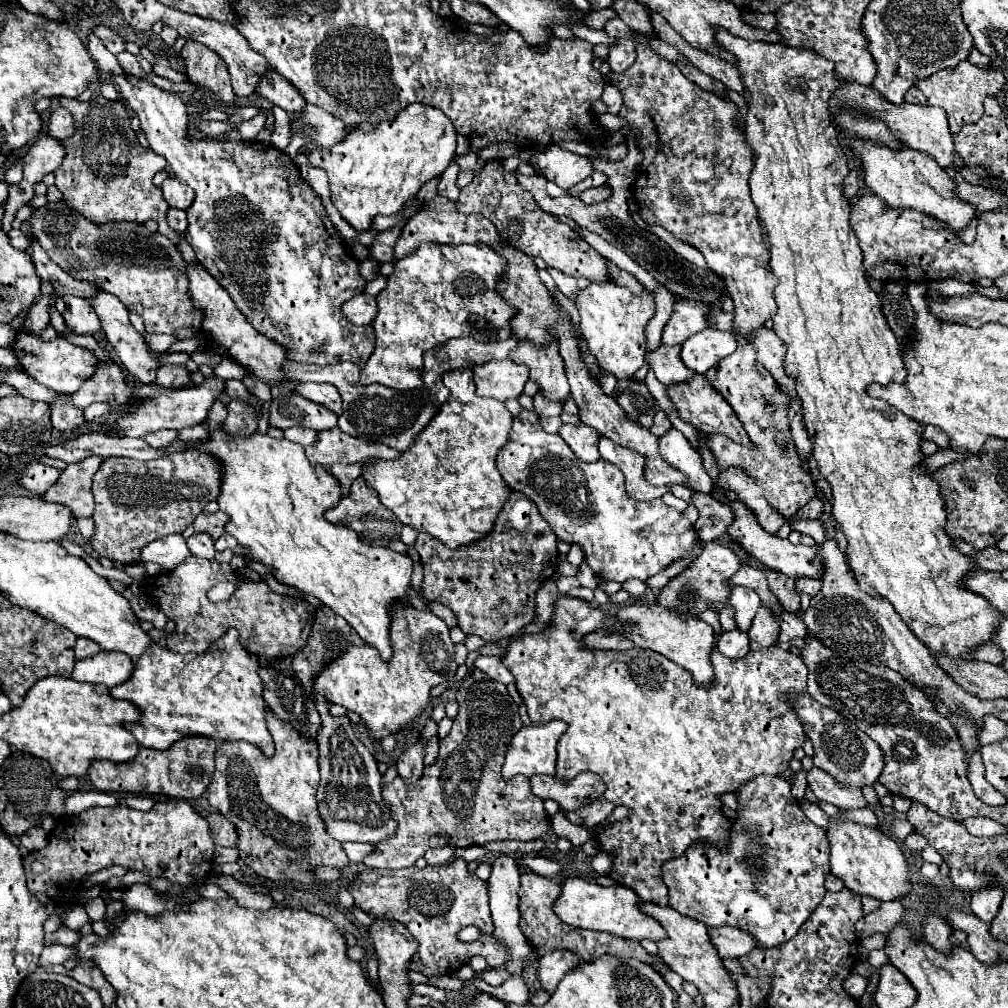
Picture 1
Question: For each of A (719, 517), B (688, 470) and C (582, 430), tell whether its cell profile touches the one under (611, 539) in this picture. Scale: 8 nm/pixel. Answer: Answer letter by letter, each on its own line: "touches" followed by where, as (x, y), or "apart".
A: touches (695, 529)
B: apart
C: touches (575, 452)

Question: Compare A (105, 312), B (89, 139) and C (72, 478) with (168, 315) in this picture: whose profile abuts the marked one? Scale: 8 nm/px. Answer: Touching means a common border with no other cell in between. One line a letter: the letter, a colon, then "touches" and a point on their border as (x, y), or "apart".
A: touches (115, 297)
B: touches (94, 222)
C: apart

